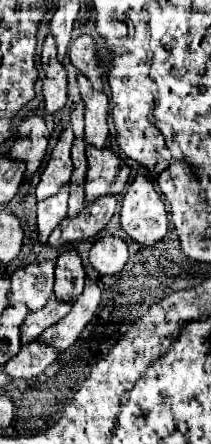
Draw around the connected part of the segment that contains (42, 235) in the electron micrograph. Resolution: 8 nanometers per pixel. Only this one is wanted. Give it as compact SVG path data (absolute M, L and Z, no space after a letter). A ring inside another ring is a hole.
M63 186L55 196L41 200L37 204L37 240L41 244L47 242L49 234L67 216L67 198L69 198L69 186Z

